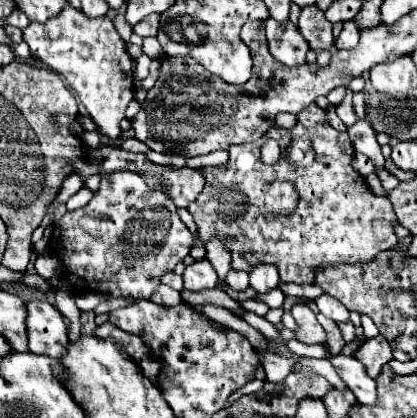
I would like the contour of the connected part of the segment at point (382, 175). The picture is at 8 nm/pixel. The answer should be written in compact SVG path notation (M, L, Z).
M384 169L376 170L376 174L380 178L383 188L388 194L400 184L400 182L396 177L390 175Z

